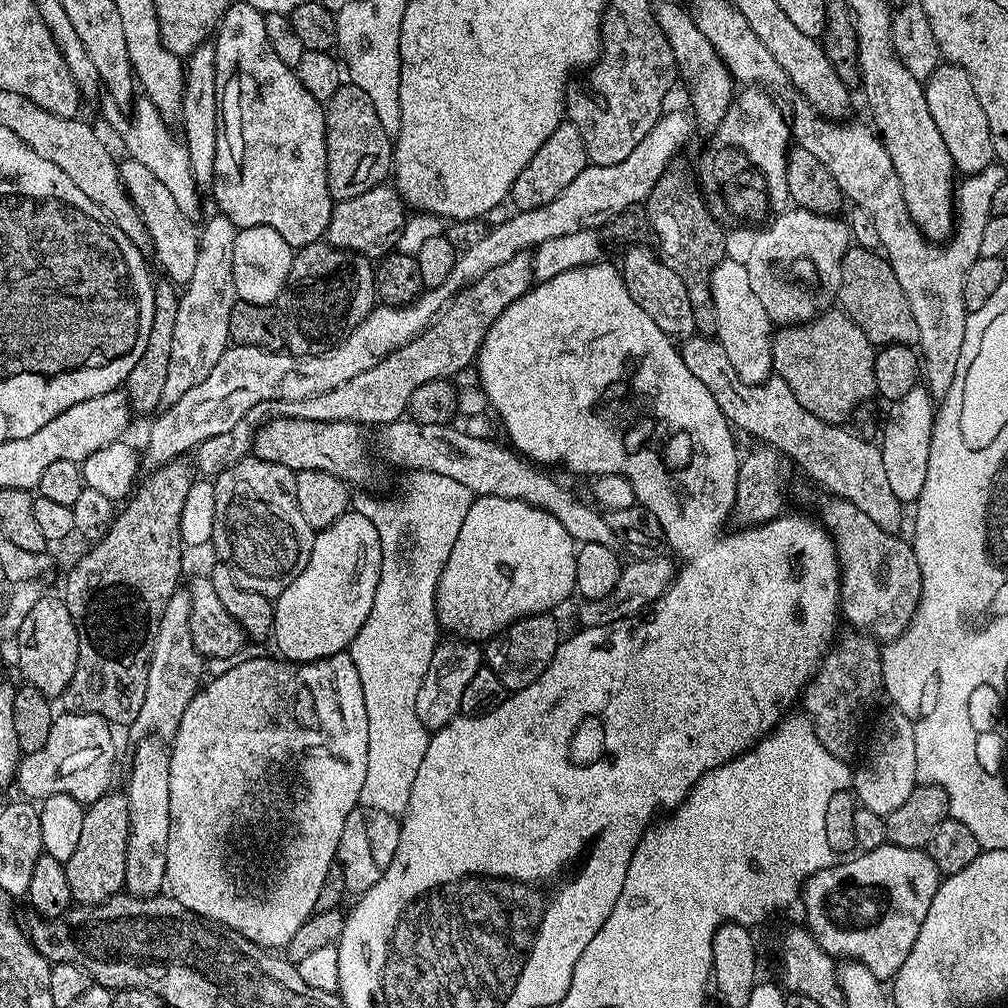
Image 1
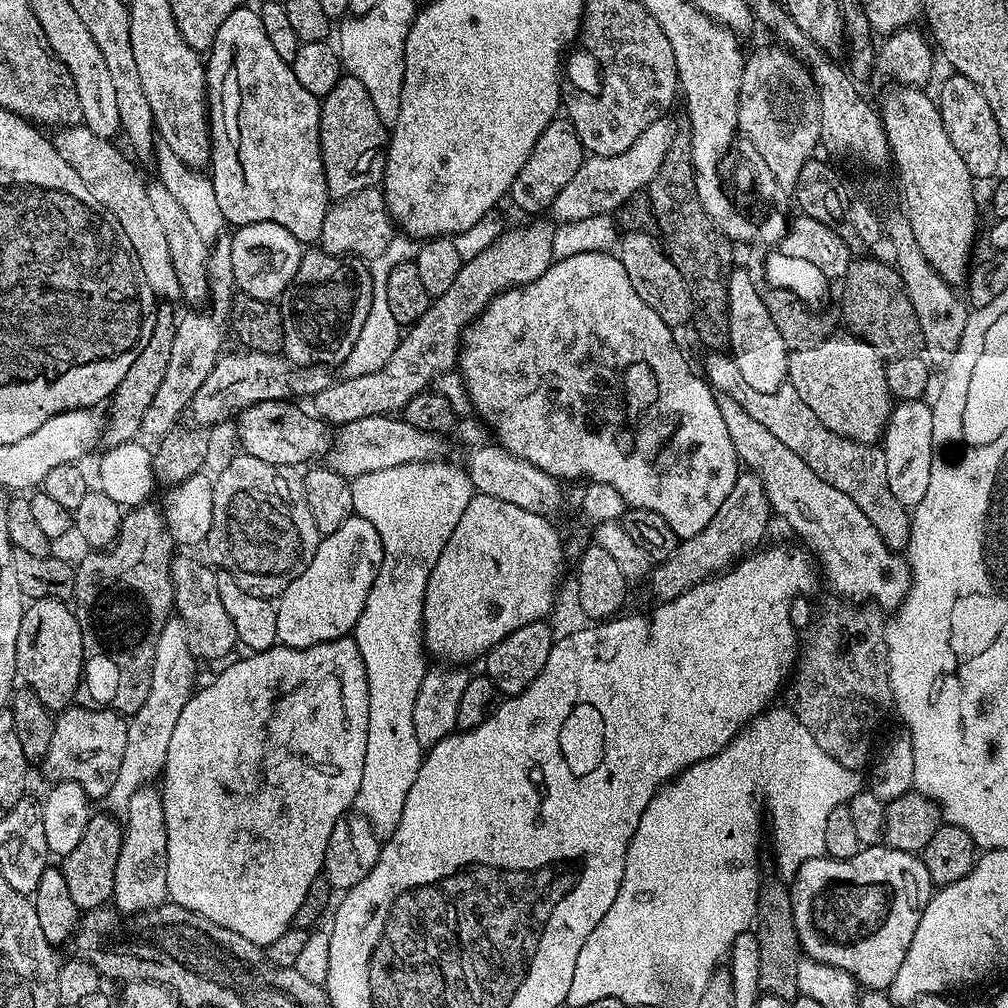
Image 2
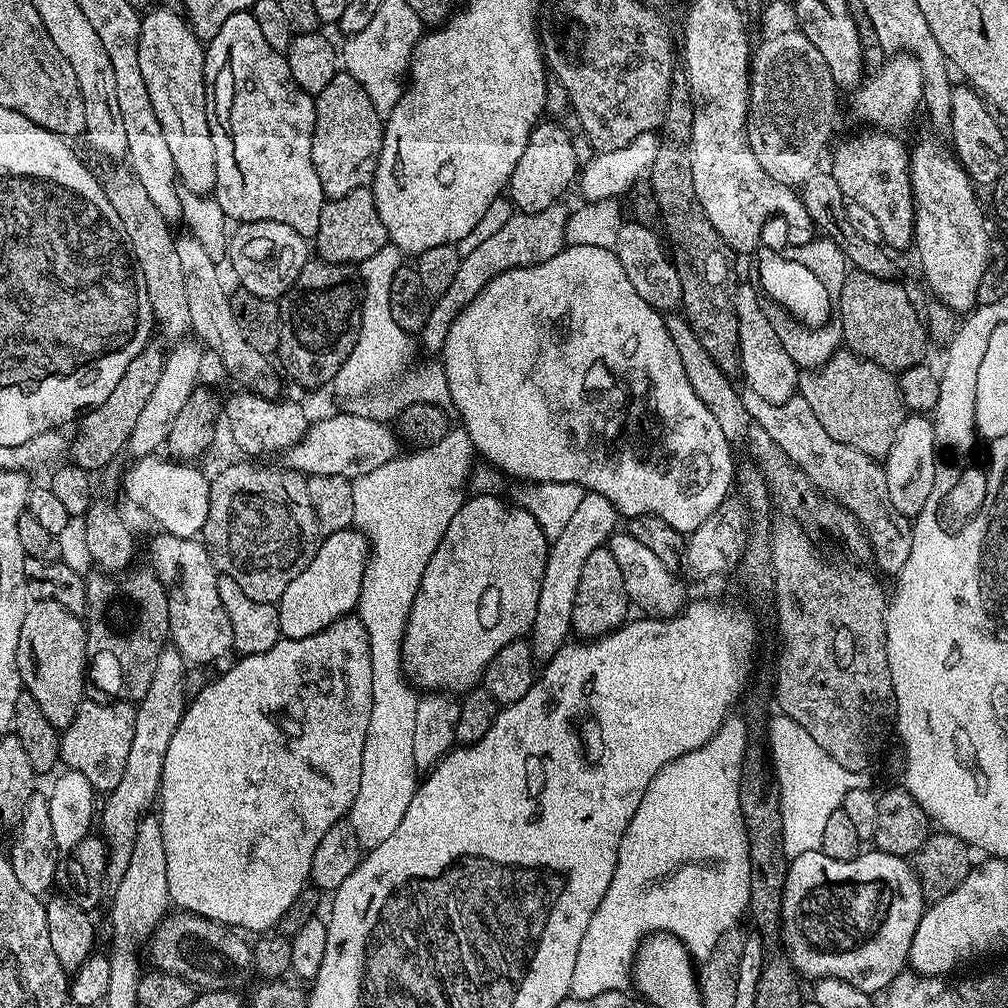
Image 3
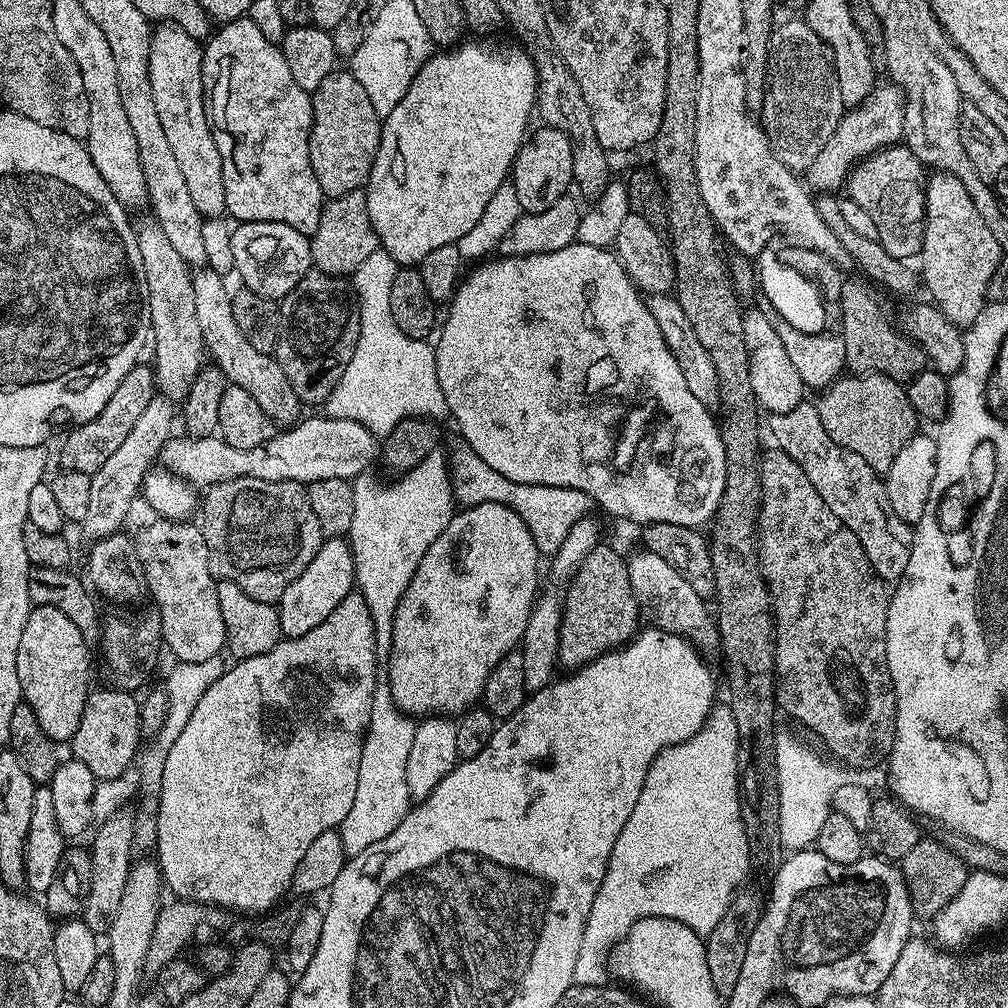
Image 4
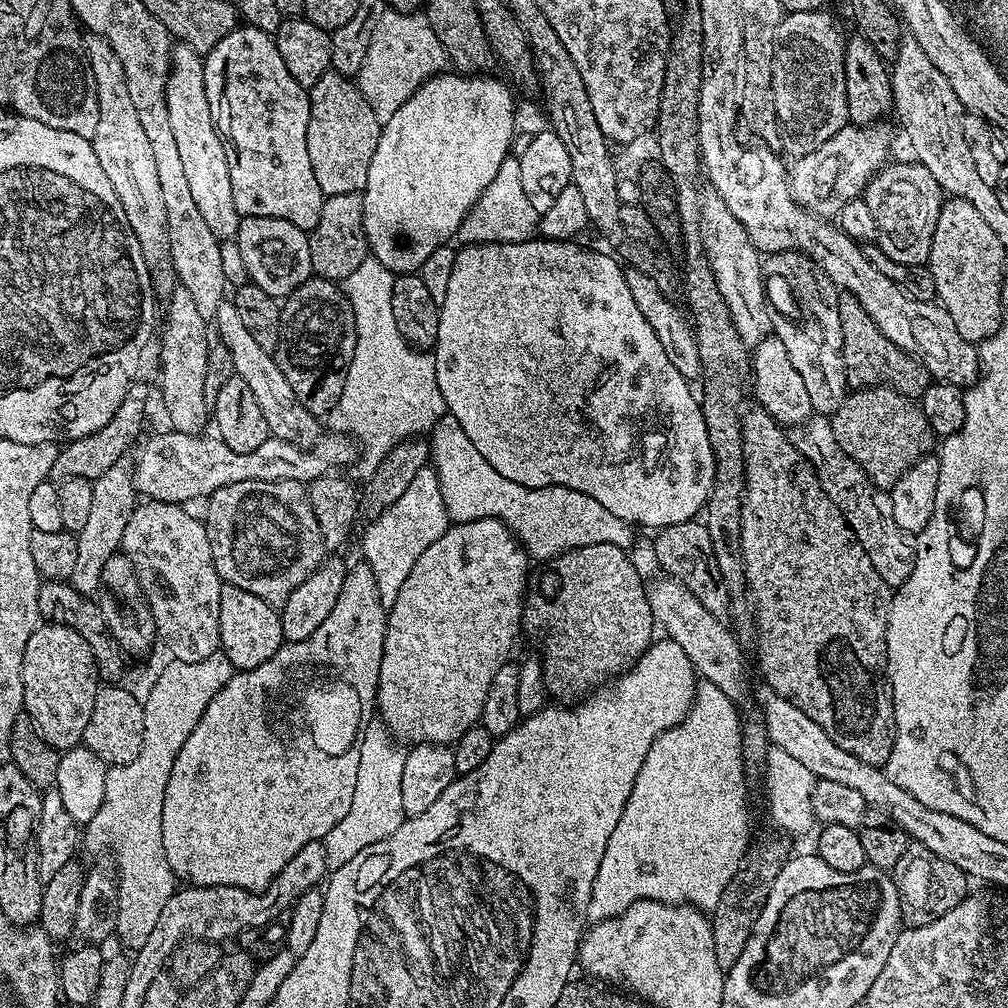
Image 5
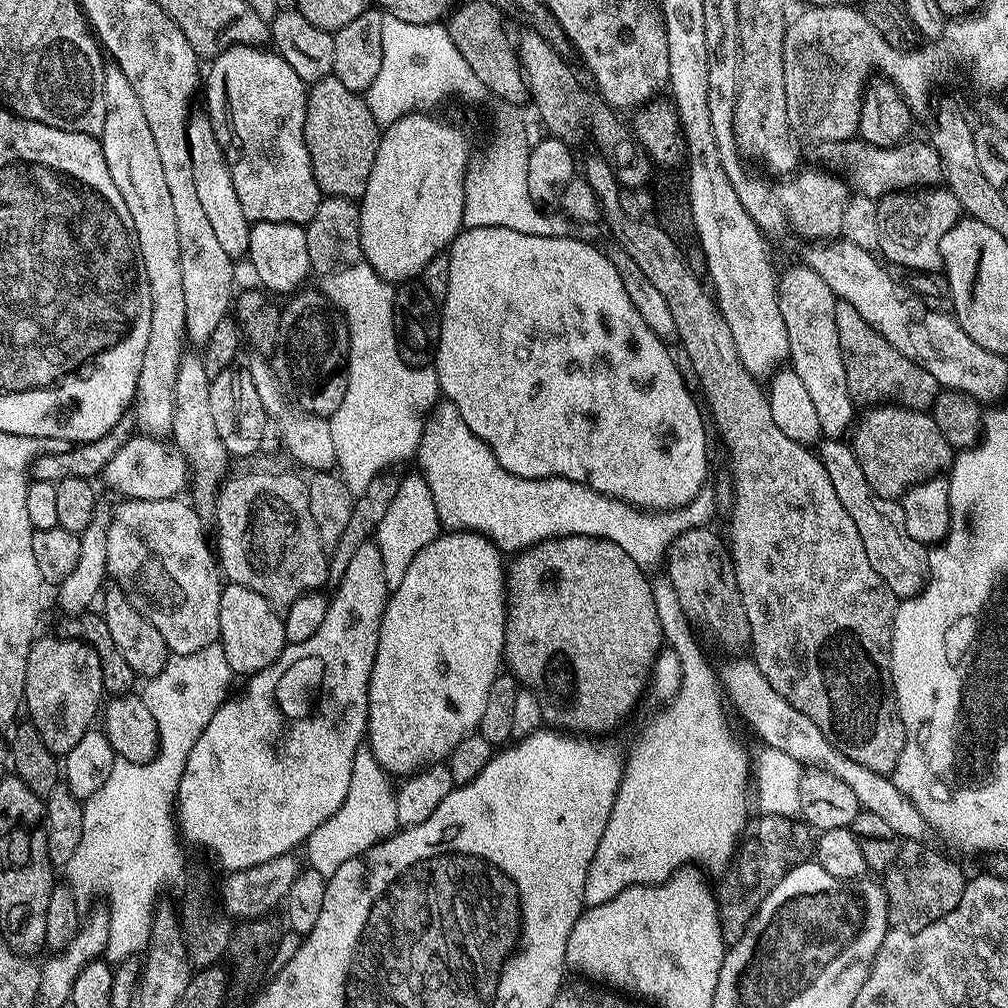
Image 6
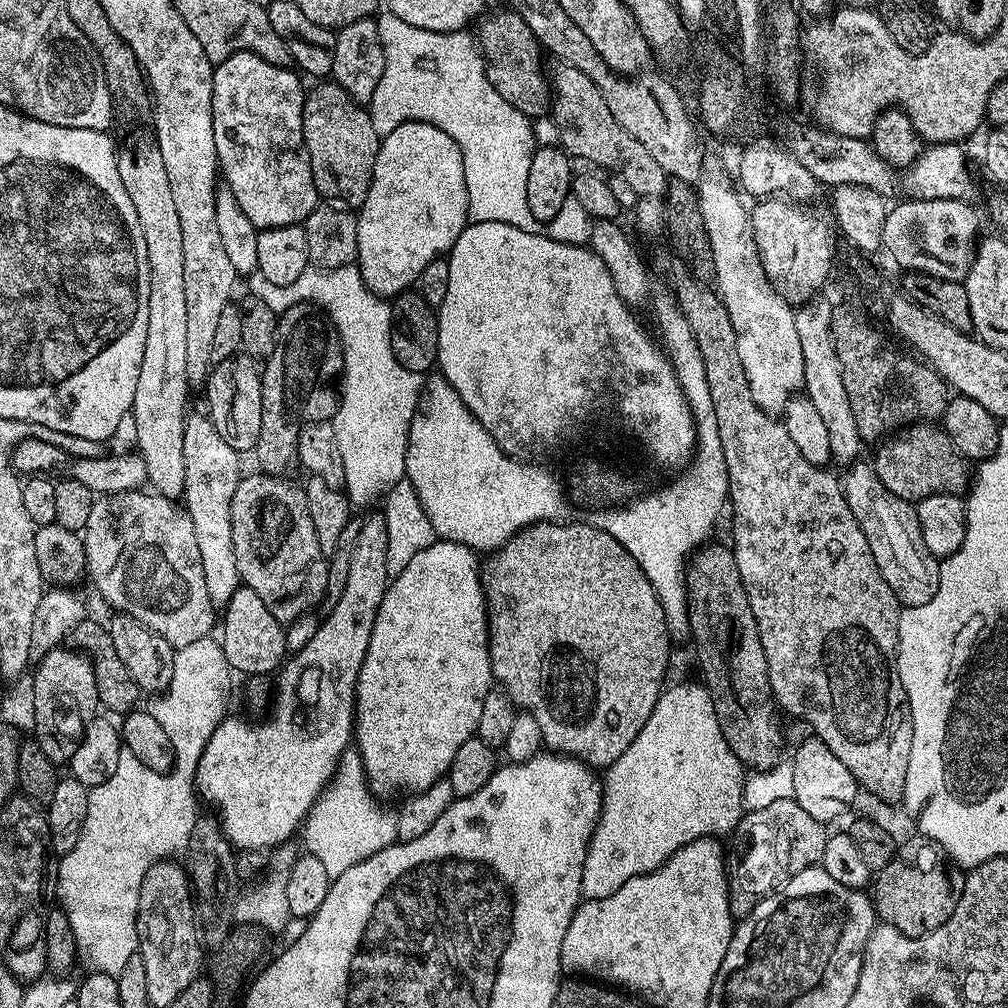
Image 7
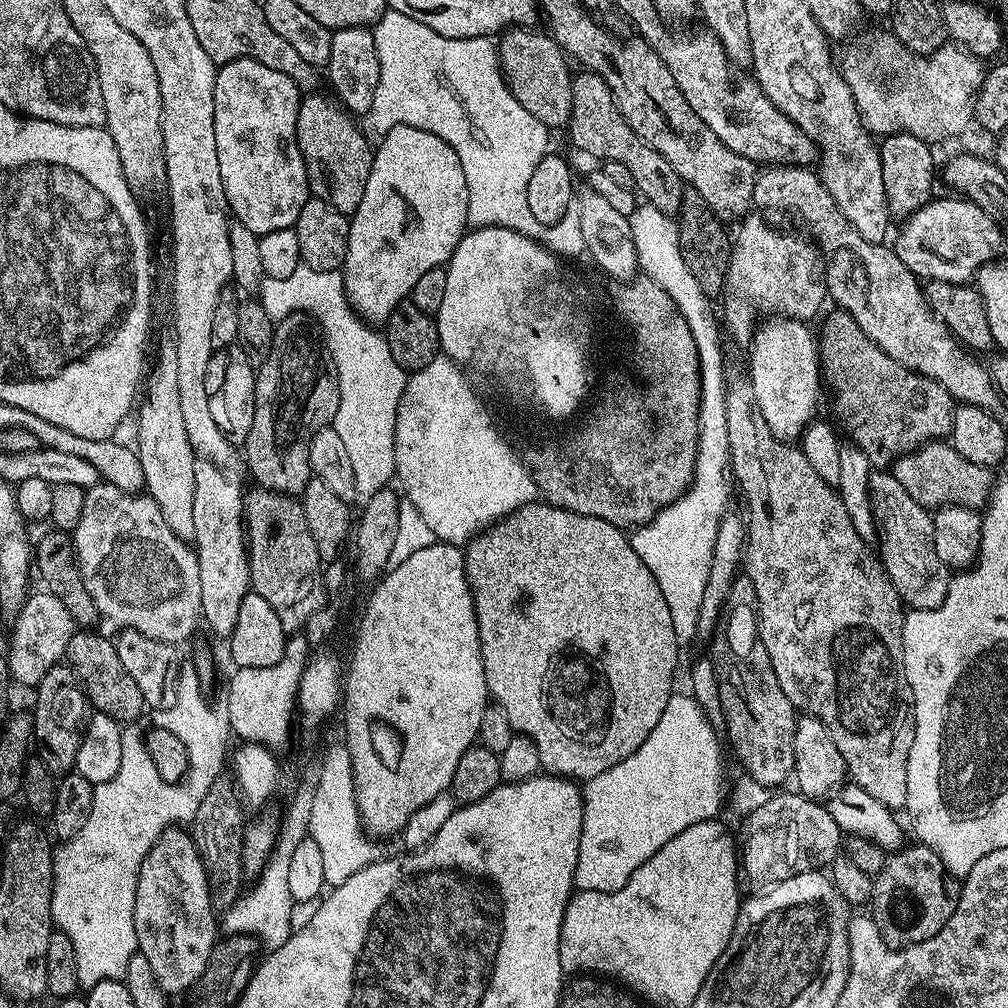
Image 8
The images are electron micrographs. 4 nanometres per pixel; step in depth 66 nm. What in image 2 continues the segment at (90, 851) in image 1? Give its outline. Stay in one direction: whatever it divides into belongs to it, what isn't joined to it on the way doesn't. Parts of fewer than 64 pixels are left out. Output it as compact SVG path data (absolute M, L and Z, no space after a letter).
M109 814L89 815L86 831L78 846L63 857L62 871L66 878L66 886L70 886L70 898L74 898L74 906L82 910L105 907L112 899L114 886L114 866L118 866L118 854L122 850L124 830L121 821Z

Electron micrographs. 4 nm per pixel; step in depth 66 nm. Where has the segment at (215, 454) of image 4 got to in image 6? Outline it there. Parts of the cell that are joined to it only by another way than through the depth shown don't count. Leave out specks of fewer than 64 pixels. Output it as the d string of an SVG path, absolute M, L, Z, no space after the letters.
M133 434L122 450L110 462L106 462L102 473L105 480L118 496L130 500L171 500L179 497L184 487L190 484L190 465L186 457L163 439Z

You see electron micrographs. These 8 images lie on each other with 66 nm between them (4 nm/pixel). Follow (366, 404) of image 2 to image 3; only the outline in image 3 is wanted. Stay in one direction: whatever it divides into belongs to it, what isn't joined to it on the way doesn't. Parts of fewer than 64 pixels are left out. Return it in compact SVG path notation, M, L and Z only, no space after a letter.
M557 202L546 206L546 210L537 212L517 211L495 234L490 234L486 242L481 242L470 250L470 254L460 257L458 274L452 281L452 285L446 290L446 294L435 297L430 318L426 318L426 326L419 332L418 340L425 344L430 351L436 354L443 353L446 334L454 322L454 318L498 274L502 274L511 268L522 269L526 266L534 266L538 262L546 262L546 258L554 258L554 254L561 252L566 247L566 228L570 208L564 202Z

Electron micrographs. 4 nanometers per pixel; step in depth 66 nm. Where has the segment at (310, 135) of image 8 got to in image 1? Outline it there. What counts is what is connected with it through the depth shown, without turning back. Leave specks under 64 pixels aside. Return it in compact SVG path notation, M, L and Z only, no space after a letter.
M341 83L337 92L326 102L324 125L328 189L333 201L358 198L358 194L366 194L366 190L389 179L392 171L393 137L386 134L370 97L363 90L358 90L356 84Z

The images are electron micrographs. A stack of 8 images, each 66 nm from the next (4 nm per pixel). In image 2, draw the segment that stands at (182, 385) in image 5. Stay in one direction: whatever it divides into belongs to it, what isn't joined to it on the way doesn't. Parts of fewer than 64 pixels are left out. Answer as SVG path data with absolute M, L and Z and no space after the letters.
M83 126L59 129L55 133L54 143L58 154L62 154L62 158L74 166L74 174L86 182L86 190L98 198L112 219L118 222L118 226L122 226L122 234L130 238L136 261L153 297L164 302L179 301L178 274L174 274L174 262L170 262L170 246L166 246L166 234L158 223L158 214L154 214L154 206L150 206L146 182L136 173L137 165L127 155L124 157L112 140L98 138L98 134Z

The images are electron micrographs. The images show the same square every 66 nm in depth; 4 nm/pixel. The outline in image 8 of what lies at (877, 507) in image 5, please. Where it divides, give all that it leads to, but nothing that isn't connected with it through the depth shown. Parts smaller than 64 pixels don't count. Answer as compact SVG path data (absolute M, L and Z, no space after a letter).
M876 470L871 473L871 495L878 501L878 516L882 521L878 528L878 543L880 542L878 559L884 572L888 575L888 581L892 583L901 601L909 609L942 606L948 593L950 569L942 562L942 558L938 558L938 554L934 550L933 513L918 502L914 502L914 498L910 498L910 494L906 494L902 482L898 482L898 478L894 478L891 471L888 470Z

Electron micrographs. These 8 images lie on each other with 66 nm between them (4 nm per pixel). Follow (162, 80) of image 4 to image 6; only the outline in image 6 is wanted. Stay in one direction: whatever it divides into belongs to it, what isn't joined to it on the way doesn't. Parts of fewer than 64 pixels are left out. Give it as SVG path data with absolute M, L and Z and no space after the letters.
M193 111L189 115L188 143L192 146L194 186L198 186L198 199L206 210L206 218L210 218L210 226L214 229L218 243L222 246L222 250L226 250L228 256L243 257L250 246L252 224L242 210L242 202L238 202L238 193L234 190L234 182L230 178L228 159L220 149L220 143L214 134L212 120L207 111Z

